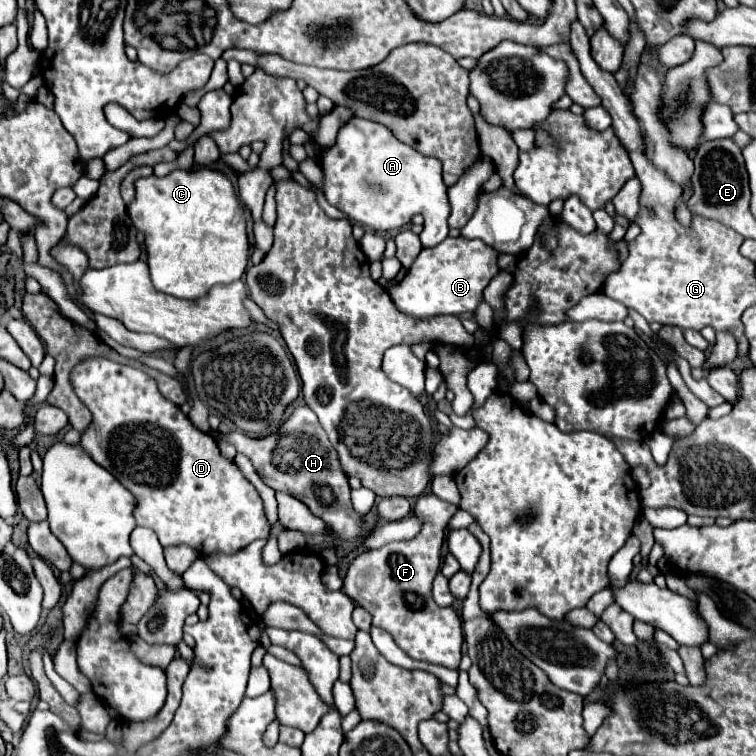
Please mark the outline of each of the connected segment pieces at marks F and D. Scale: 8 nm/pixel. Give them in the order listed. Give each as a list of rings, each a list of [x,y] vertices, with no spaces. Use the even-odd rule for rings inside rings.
[[[435,495],[419,497],[415,505],[415,515],[423,519],[423,529],[417,537],[409,541],[393,541],[381,549],[371,549],[361,553],[347,571],[345,593],[357,603],[359,581],[375,581],[371,593],[359,597],[363,605],[373,615],[373,625],[387,629],[397,645],[409,653],[413,659],[423,659],[449,669],[457,669],[461,663],[463,629],[461,619],[453,607],[439,607],[431,595],[431,583],[441,565],[441,545],[445,537],[445,527],[449,519],[457,513],[457,507],[441,501]]]
[[[87,357],[83,361],[79,361],[75,367],[73,367],[73,373],[69,377],[71,381],[71,387],[75,391],[75,395],[79,397],[79,401],[93,413],[93,423],[89,425],[89,429],[83,433],[81,437],[81,445],[87,449],[87,453],[93,457],[93,461],[97,461],[101,467],[109,469],[109,473],[113,473],[135,497],[137,497],[137,509],[135,509],[135,519],[137,519],[137,525],[139,527],[149,527],[157,533],[159,537],[159,543],[163,547],[173,547],[173,545],[189,545],[193,547],[195,551],[201,551],[199,555],[205,557],[205,555],[211,555],[213,553],[225,553],[225,555],[233,555],[241,549],[245,549],[249,543],[253,543],[255,539],[267,539],[269,537],[269,531],[271,531],[271,525],[265,517],[265,511],[263,511],[263,501],[257,493],[257,489],[243,477],[243,473],[239,471],[239,467],[235,465],[235,461],[229,461],[221,455],[221,451],[217,453],[217,443],[213,441],[213,437],[209,433],[203,433],[199,431],[191,421],[189,417],[179,409],[179,405],[171,403],[169,399],[161,397],[159,389],[157,389],[157,381],[151,379],[147,373],[143,373],[141,369],[135,369],[135,367],[129,367],[129,365],[121,365],[121,363],[115,363],[111,359],[105,359],[105,357]],[[207,541],[213,541],[213,547],[207,547]]]

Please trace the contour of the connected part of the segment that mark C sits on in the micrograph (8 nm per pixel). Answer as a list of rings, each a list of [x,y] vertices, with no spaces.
[[[193,167],[189,171],[175,169],[165,177],[145,177],[135,183],[135,199],[127,205],[131,223],[145,237],[147,263],[157,291],[177,295],[181,299],[201,299],[213,285],[229,285],[245,273],[249,261],[249,241],[245,229],[243,205],[235,193],[231,179],[211,167]]]

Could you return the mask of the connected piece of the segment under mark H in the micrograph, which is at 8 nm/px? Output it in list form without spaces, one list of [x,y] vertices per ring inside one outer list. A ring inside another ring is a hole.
[[[307,405],[295,407],[281,429],[267,437],[251,439],[241,431],[233,431],[227,435],[227,439],[237,447],[239,453],[247,453],[255,471],[271,489],[285,491],[303,501],[311,513],[321,517],[339,539],[355,541],[361,537],[363,515],[357,513],[351,505],[347,475],[341,469],[337,451],[329,443],[327,433]]]

